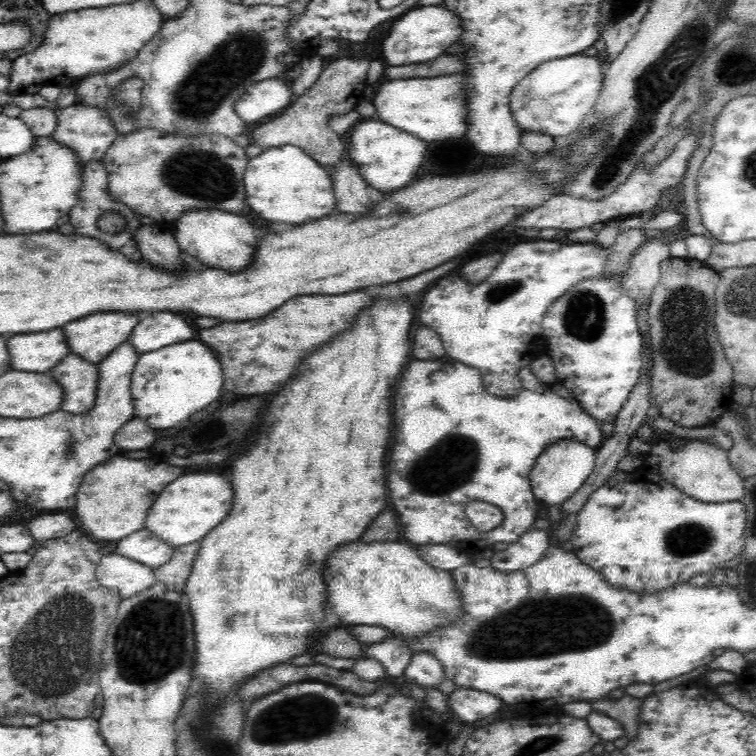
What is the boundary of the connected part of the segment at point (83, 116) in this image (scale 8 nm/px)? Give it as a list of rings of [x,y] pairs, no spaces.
[[[72,105],[63,109],[55,109],[57,124],[52,132],[52,139],[74,151],[78,163],[85,165],[93,160],[102,160],[112,142],[117,137],[117,130],[112,125],[111,118],[99,108],[93,106]]]

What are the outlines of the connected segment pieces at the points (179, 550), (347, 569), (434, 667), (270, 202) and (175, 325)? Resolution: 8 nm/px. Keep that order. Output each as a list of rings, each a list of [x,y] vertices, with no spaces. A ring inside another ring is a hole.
[[[196,541],[176,547],[174,556],[166,564],[153,569],[157,582],[166,585],[168,589],[174,592],[182,593],[198,554],[199,546],[200,541]]]
[[[403,538],[399,540],[388,540],[372,544],[354,542],[346,548],[336,548],[334,554],[328,554],[326,560],[328,570],[324,570],[326,580],[326,596],[328,596],[328,610],[334,610],[340,623],[365,624],[366,626],[378,626],[394,633],[396,637],[407,639],[417,638],[432,633],[440,626],[448,626],[456,622],[462,616],[461,596],[454,587],[452,573],[424,562],[416,551],[416,547],[406,542]]]
[[[415,653],[410,658],[408,666],[402,674],[408,682],[420,684],[423,687],[436,687],[442,680],[446,680],[444,667],[438,659],[430,653]]]
[[[282,145],[266,149],[250,160],[243,181],[246,184],[246,204],[256,216],[270,222],[300,226],[328,216],[336,208],[330,174],[299,146]]]
[[[150,312],[128,338],[137,354],[144,354],[194,338],[194,328],[174,312]]]

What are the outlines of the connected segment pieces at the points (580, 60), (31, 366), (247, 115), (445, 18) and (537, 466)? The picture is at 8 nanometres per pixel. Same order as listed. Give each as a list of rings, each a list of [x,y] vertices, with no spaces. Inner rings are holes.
[[[581,53],[542,62],[528,73],[508,95],[510,112],[521,130],[531,130],[552,138],[568,136],[580,129],[586,114],[598,100],[605,65],[600,56],[590,57]]]
[[[62,328],[38,334],[16,334],[8,340],[14,370],[46,372],[71,354]]]
[[[268,78],[250,86],[234,104],[234,111],[246,124],[258,122],[288,108],[292,96],[293,91],[282,80]]]
[[[444,5],[416,6],[391,22],[394,22],[394,26],[382,44],[382,56],[380,56],[390,66],[434,60],[440,54],[444,54],[446,48],[456,44],[462,36],[460,18],[454,16],[454,12],[446,10]]]
[[[562,438],[558,442],[552,442],[542,450],[542,454],[534,463],[530,471],[530,484],[534,496],[545,508],[561,504],[562,500],[568,500],[585,483],[589,474],[595,467],[596,449],[590,448],[581,442]]]

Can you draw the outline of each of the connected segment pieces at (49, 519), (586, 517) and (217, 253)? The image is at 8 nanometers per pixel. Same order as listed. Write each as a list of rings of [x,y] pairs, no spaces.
[[[65,512],[43,513],[32,519],[27,529],[34,540],[54,540],[76,531],[72,518]]]
[[[617,469],[587,498],[577,514],[577,526],[570,541],[578,560],[592,566],[612,586],[638,594],[654,594],[668,586],[690,582],[700,574],[720,568],[730,558],[738,558],[736,554],[740,554],[745,544],[745,528],[745,506],[741,502],[702,502],[672,485],[662,488],[658,482],[645,479],[642,473]]]
[[[204,208],[204,210],[186,210],[174,226],[169,227],[174,239],[180,246],[180,250],[188,252],[194,256],[198,262],[206,266],[218,266],[226,272],[240,272],[244,270],[254,254],[256,254],[256,234],[252,224],[238,214],[232,214],[229,211],[214,210],[213,208]]]

